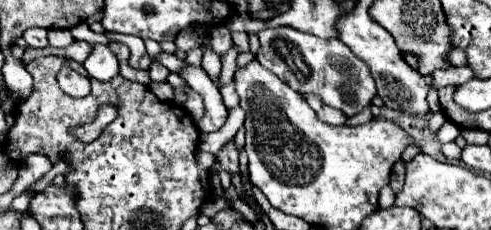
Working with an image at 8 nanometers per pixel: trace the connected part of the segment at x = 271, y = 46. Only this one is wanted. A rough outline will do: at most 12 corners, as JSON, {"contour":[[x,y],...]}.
{"contour":[[258,32],[258,62],[298,94],[358,114],[370,68],[338,38]]}

